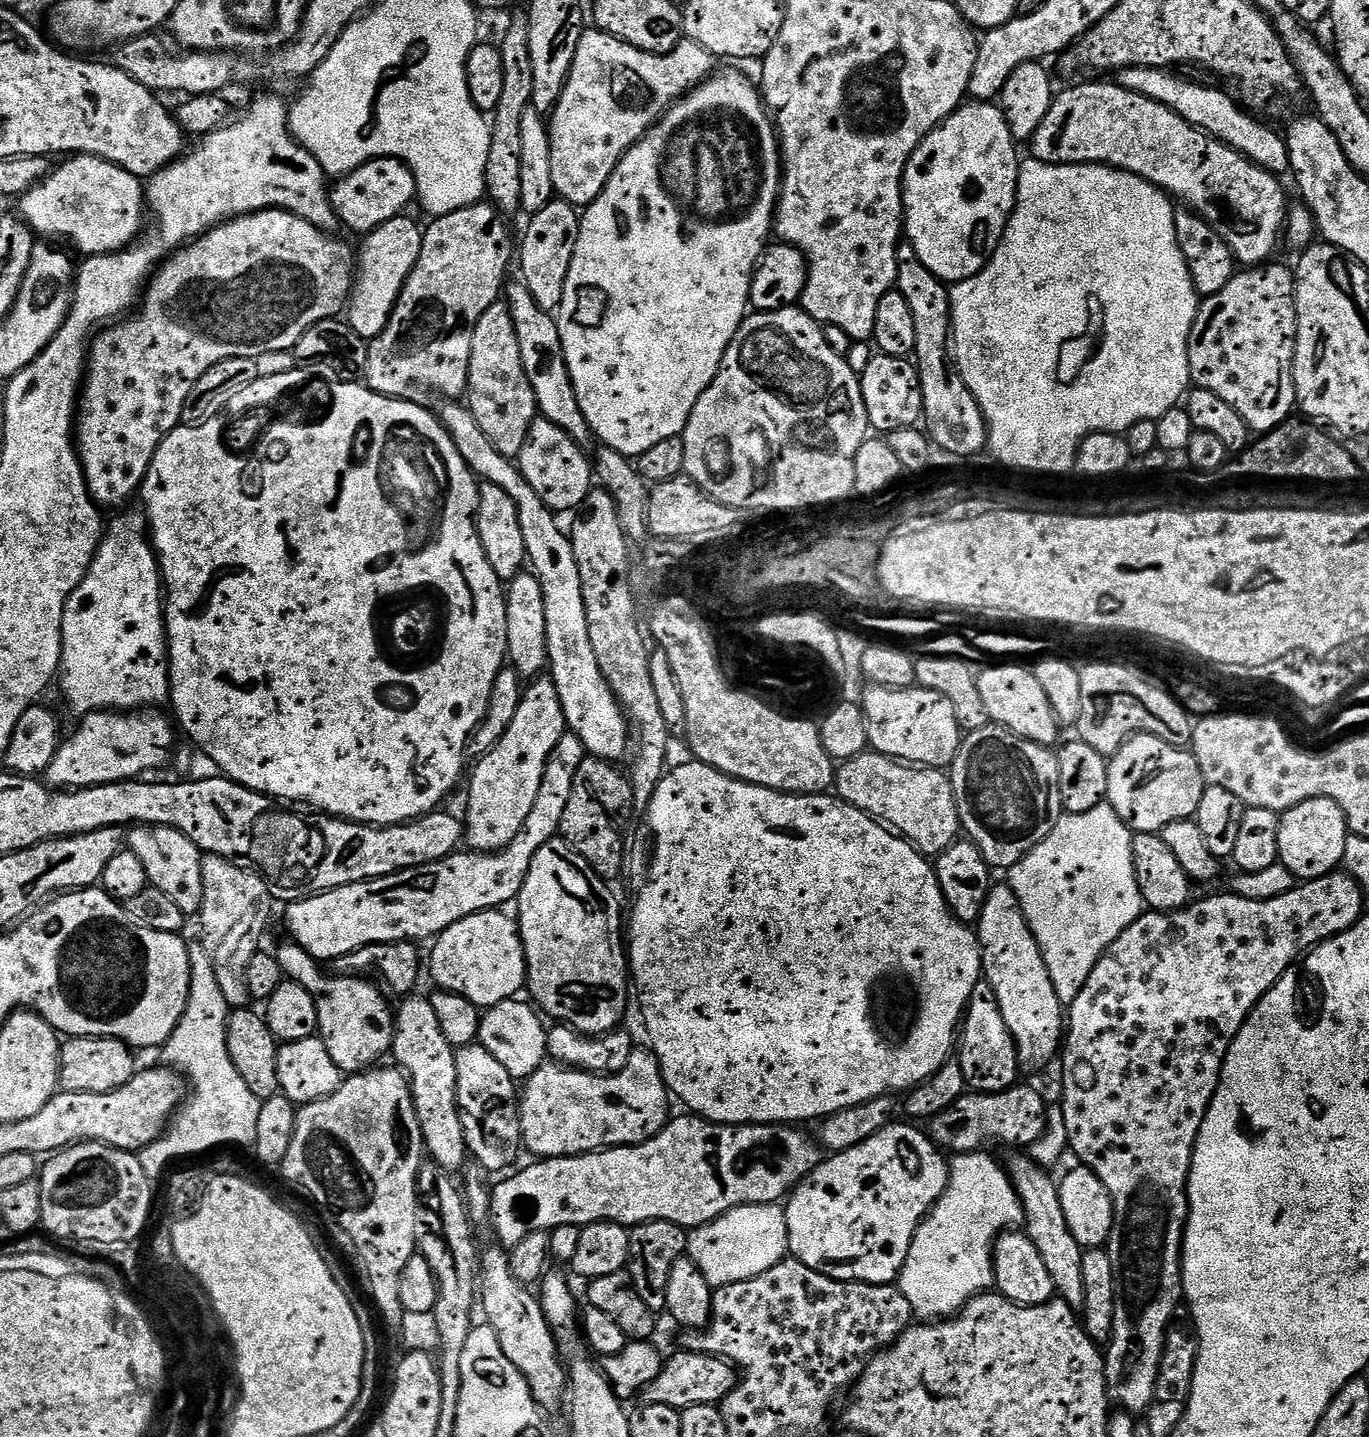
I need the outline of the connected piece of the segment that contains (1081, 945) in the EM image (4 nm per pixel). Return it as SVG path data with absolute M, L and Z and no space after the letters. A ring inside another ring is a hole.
M1107 802L1094 806L1094 810L1086 810L1086 814L1065 814L1050 830L1050 834L1026 858L1022 858L1013 868L1007 869L1006 882L1014 890L1024 911L1026 922L1034 934L1040 947L1042 958L1046 962L1046 970L1050 974L1050 982L1054 982L1054 990L1060 1003L1071 1006L1074 998L1082 994L1082 986L1086 986L1086 978L1098 966L1102 954L1145 911L1146 905L1138 890L1138 878L1134 874L1134 858L1132 857L1133 831L1127 828L1114 814Z

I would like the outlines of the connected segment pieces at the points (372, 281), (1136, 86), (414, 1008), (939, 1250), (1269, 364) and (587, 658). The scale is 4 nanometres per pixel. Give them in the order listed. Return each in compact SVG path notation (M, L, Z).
M408 214L395 216L385 224L376 224L373 229L360 248L360 256L358 252L354 264L352 294L346 305L348 327L369 342L382 334L382 330L386 330L386 322L398 302L398 294L418 262L424 237L421 225L416 225Z
M1121 68L1119 72L1115 73L1114 80L1115 83L1119 84L1120 87L1124 88L1127 92L1137 92L1138 94L1142 94L1146 98L1150 98L1154 102L1158 102L1162 106L1166 106L1170 111L1172 111L1174 114L1178 114L1181 116L1182 119L1186 121L1187 124L1193 124L1195 128L1199 128L1201 132L1206 132L1208 133L1209 136L1213 136L1216 140L1220 140L1223 142L1223 144L1228 144L1231 146L1234 151L1236 152L1241 152L1242 155L1247 160L1252 160L1258 167L1264 168L1267 172L1273 173L1273 174L1281 174L1280 172L1287 173L1289 171L1289 166L1288 166L1288 141L1285 139L1283 135L1280 136L1278 133L1275 132L1274 129L1271 128L1270 125L1268 124L1263 124L1262 121L1263 119L1257 118L1255 115L1249 114L1235 99L1234 101L1231 100L1230 97L1227 96L1226 93L1223 92L1222 89L1220 88L1203 88L1202 85L1200 84L1195 84L1194 81L1192 80L1183 80L1182 77L1180 76L1172 76L1176 74L1169 74L1165 69L1162 68Z
M416 994L401 1004L404 1005L397 1007L394 1012L396 1037L392 1039L390 1056L397 1060L393 1061L403 1069L408 1083L412 1085L414 1110L418 1114L418 1126L424 1135L427 1155L440 1170L456 1174L470 1160L458 1106L456 1049L446 1042L446 1034L442 1034L442 1026L438 1026L431 999L424 997L423 1000L420 994Z
M987 1151L979 1152L961 1152L953 1155L950 1160L950 1171L948 1174L948 1185L942 1194L942 1198L933 1206L932 1211L925 1216L924 1221L918 1226L918 1230L914 1234L914 1242L910 1246L910 1254L906 1254L906 1262L902 1266L898 1277L898 1287L900 1293L906 1298L906 1302L910 1302L912 1307L913 1317L919 1318L924 1322L935 1322L941 1318L951 1318L957 1312L961 1312L968 1304L968 1301L974 1296L979 1296L980 1293L989 1291L993 1287L996 1275L992 1269L992 1246L996 1243L1001 1232L1016 1230L1024 1223L1024 1207L1018 1198L1015 1186L1012 1185L1012 1180L1009 1178L1005 1165L1000 1164L992 1156L987 1156Z
M1265 262L1237 271L1218 294L1203 297L1188 339L1192 384L1209 388L1226 406L1234 406L1256 434L1272 432L1297 407L1292 381L1296 277L1289 265L1287 268L1276 263Z
M444 402L438 408L438 415L444 429L450 434L454 446L458 446L458 454L468 464L468 469L475 474L483 483L493 484L506 494L510 494L510 502L518 510L518 526L522 526L522 538L528 547L527 563L534 569L536 577L542 582L542 598L546 598L546 642L548 643L548 659L550 661L550 679L558 690L558 698L562 702L565 725L576 733L577 738L584 743L585 753L597 756L603 760L620 762L625 759L630 748L630 721L624 715L624 709L620 707L616 696L610 690L602 670L598 666L598 658L594 658L594 650L590 646L590 634L588 633L588 623L586 622L586 610L584 609L584 599L582 598L582 578L578 578L578 562L574 562L574 546L572 537L567 531L560 529L557 513L534 494L534 486L526 482L526 478L520 472L519 467L509 457L498 454L486 438L485 432L478 427L478 421L464 402Z

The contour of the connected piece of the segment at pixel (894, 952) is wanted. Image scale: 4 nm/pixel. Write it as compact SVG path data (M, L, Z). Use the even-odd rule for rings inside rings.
M691 762L665 771L646 815L656 839L652 865L648 868L648 884L640 888L640 897L632 908L632 929L626 932L626 955L634 992L640 995L638 1006L646 1014L646 1030L652 1053L660 1063L664 1085L673 1097L685 1104L689 1113L711 1124L786 1124L799 1125L799 1120L823 1121L835 1112L864 1104L889 1094L904 1094L929 1080L946 1061L953 1059L961 1027L974 986L981 983L984 959L980 957L980 941L968 936L969 929L950 910L940 889L935 867L929 857L917 852L903 836L889 830L879 820L867 816L853 804L832 794L798 796L775 792L757 784L735 780L709 764ZM901 968L916 980L920 988L914 999L920 1009L916 1021L901 1044L891 1042L887 1048L876 1040L872 1024L868 1024L868 988L880 972Z

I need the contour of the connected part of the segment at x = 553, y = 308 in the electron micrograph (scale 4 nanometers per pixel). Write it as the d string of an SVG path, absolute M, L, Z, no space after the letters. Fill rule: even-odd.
M553 198L542 210L531 213L528 229L518 240L519 279L534 294L534 302L542 306L544 312L555 313L562 302L566 290L566 278L570 274L570 262L574 258L574 246L580 233L581 213L568 201Z

